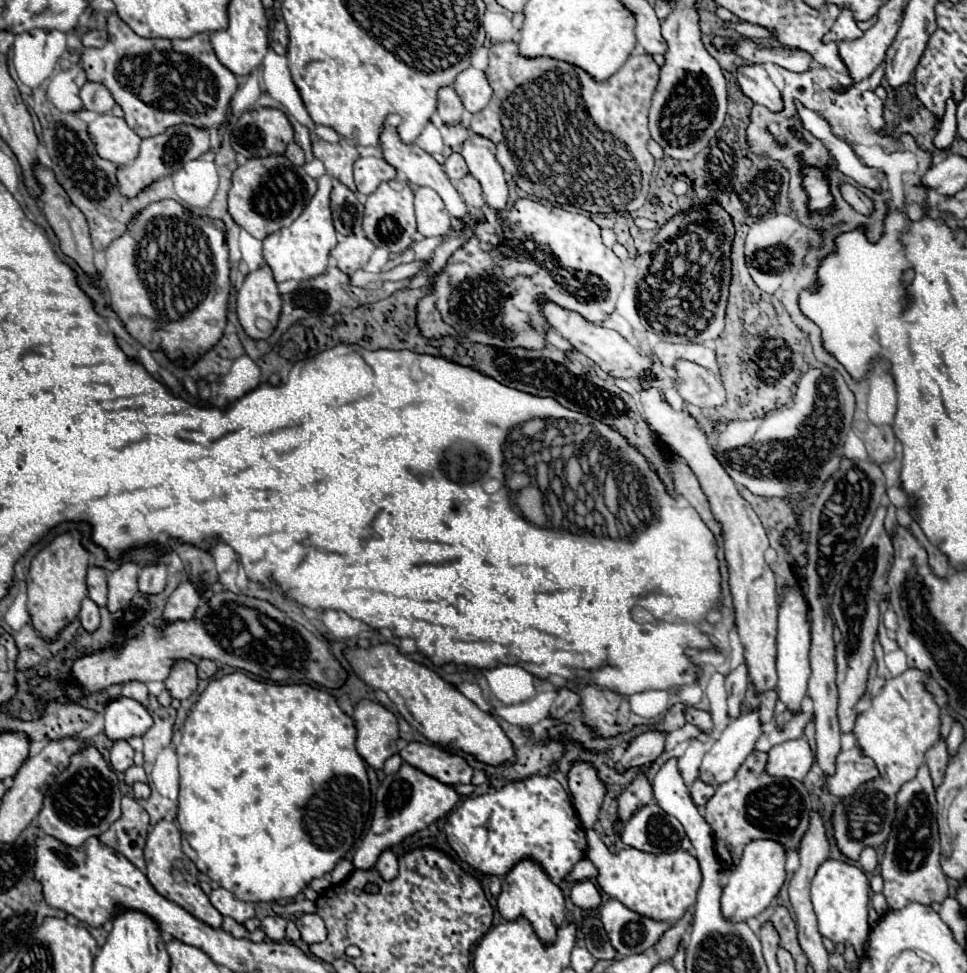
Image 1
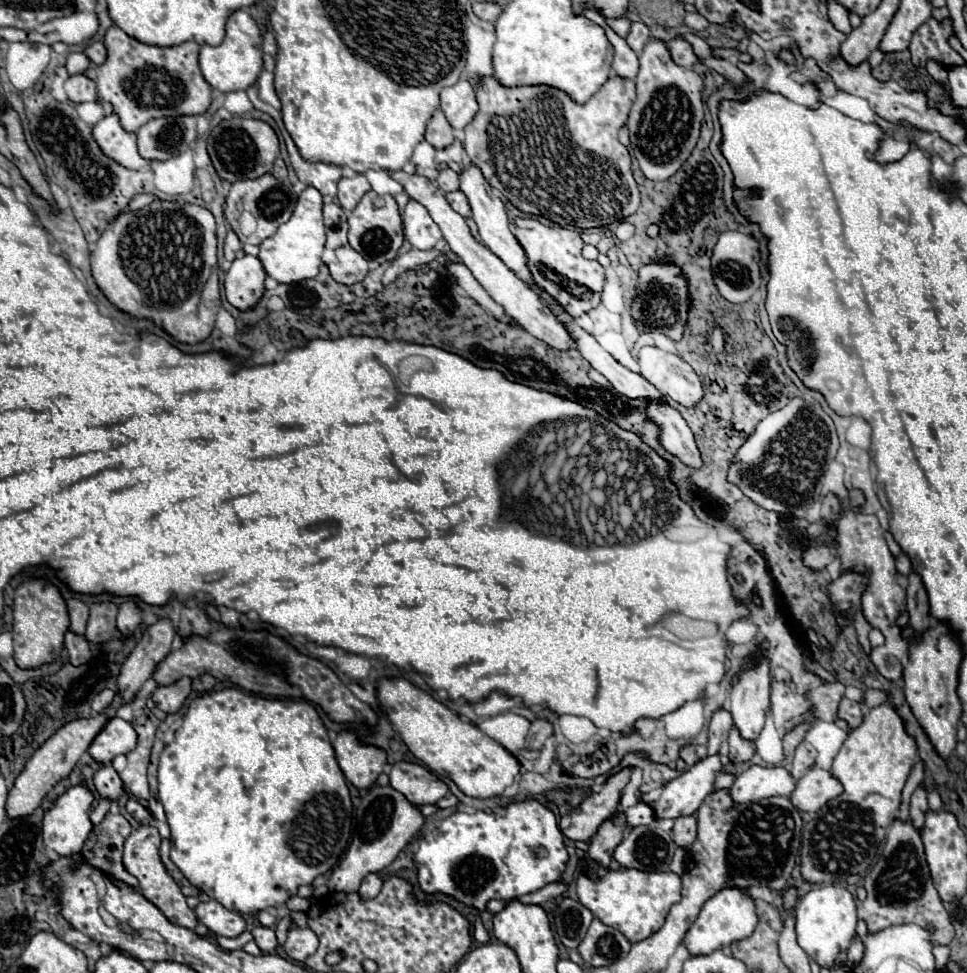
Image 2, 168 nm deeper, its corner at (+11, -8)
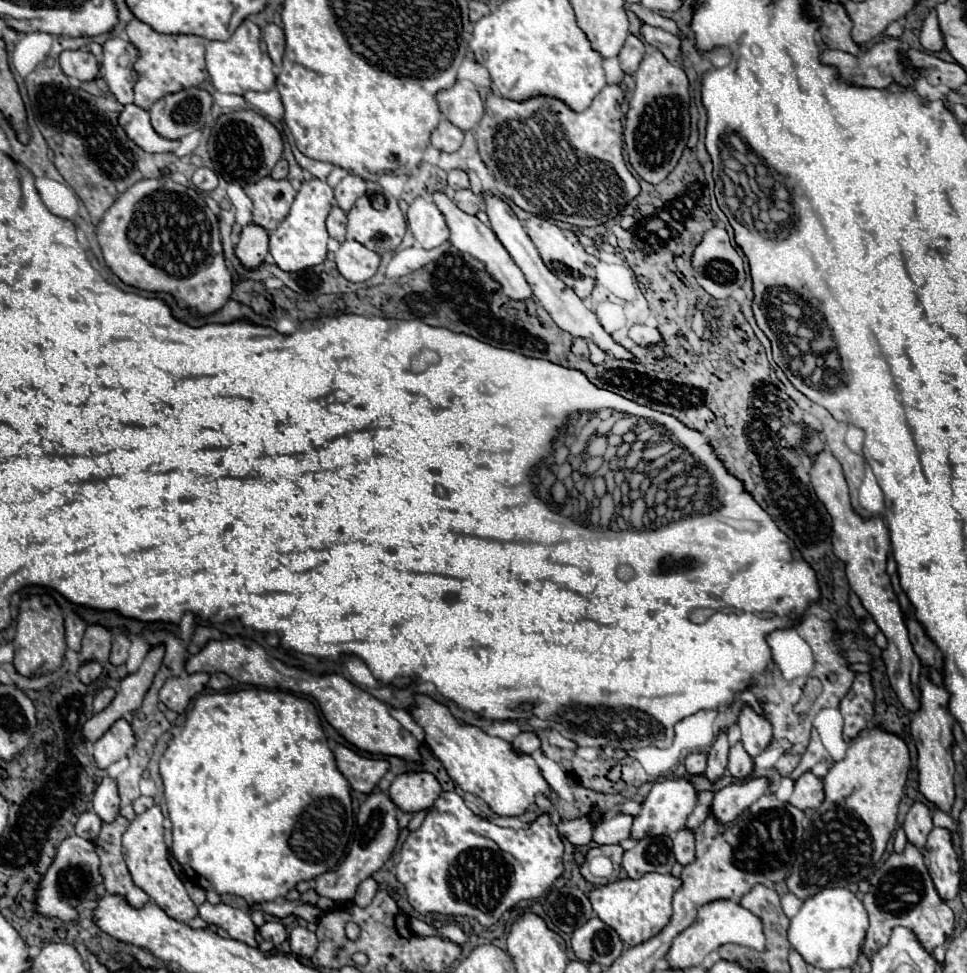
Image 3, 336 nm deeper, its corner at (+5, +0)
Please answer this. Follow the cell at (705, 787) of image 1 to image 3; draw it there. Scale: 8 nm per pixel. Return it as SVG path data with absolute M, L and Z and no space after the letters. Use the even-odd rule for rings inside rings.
M681 828L673 836L673 852L679 864L689 864L695 858L695 834L691 828Z

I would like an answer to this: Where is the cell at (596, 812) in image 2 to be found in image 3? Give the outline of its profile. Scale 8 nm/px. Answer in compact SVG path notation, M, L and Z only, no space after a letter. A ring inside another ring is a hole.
M591 812L591 814L585 814L585 816L579 816L579 818L573 818L573 820L561 820L561 824L557 826L559 834L563 838L567 838L571 844L575 846L585 846L589 844L593 838L593 828L601 822L601 816L597 812Z

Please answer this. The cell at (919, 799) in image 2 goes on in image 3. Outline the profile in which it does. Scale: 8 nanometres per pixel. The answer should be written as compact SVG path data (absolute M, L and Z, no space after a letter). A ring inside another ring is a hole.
M915 802L911 806L911 810L905 816L905 832L907 832L907 840L913 842L915 846L923 848L929 832L933 828L933 820L931 820L931 808L925 802Z

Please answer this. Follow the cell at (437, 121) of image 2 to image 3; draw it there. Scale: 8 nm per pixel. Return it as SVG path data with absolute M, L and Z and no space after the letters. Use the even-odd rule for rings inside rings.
M443 118L439 126L431 132L431 144L441 152L455 152L463 142L463 132Z

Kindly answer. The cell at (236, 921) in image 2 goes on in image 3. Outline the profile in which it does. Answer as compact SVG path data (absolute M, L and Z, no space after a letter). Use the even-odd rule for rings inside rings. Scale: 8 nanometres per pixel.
M205 902L199 906L199 916L207 922L207 924L215 924L223 930L229 932L231 938L245 942L249 946L257 946L255 934L257 934L257 926L253 924L251 916L245 910L239 908L231 908L227 904L211 904Z

